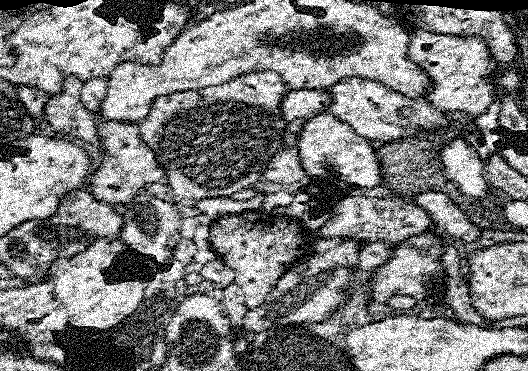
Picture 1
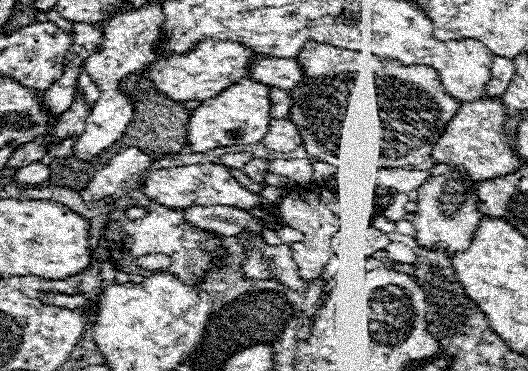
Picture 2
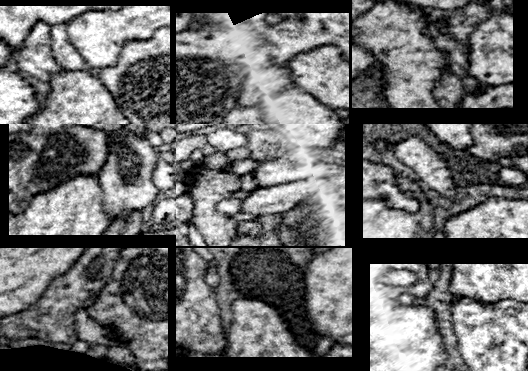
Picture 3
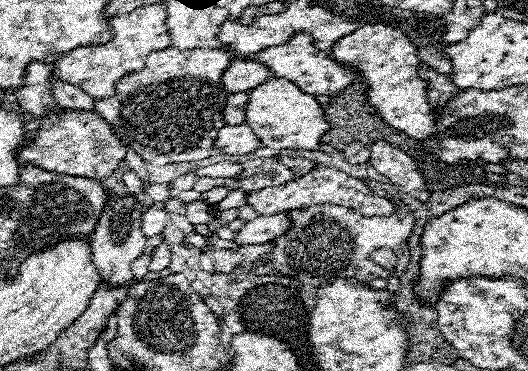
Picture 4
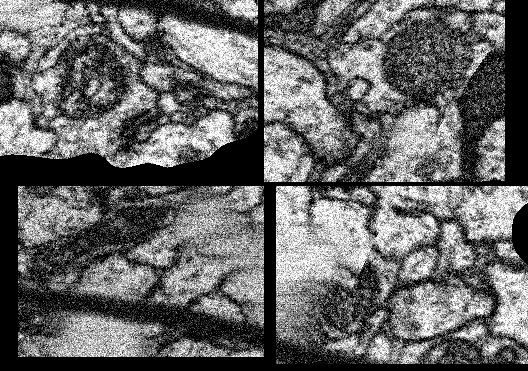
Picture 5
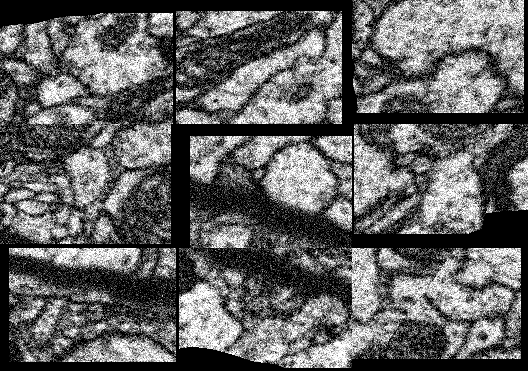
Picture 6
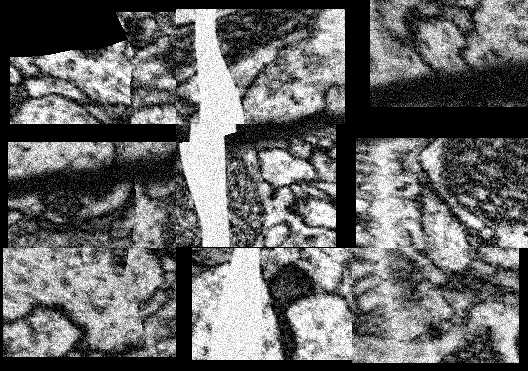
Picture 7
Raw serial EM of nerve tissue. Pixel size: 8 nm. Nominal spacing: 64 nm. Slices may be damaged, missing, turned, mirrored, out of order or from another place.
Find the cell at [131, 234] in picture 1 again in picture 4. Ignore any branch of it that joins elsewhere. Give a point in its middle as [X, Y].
[116, 241]

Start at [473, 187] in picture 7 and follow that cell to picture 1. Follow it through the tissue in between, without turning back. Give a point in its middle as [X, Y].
[27, 250]

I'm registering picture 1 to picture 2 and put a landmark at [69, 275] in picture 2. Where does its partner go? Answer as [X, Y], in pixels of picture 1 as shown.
[486, 316]

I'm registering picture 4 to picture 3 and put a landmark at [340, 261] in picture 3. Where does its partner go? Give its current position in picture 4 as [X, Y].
[343, 295]

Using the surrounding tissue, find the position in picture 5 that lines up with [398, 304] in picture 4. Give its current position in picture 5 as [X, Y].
[352, 140]

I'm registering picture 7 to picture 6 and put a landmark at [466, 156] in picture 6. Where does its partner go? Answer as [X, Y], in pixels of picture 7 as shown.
[224, 263]

